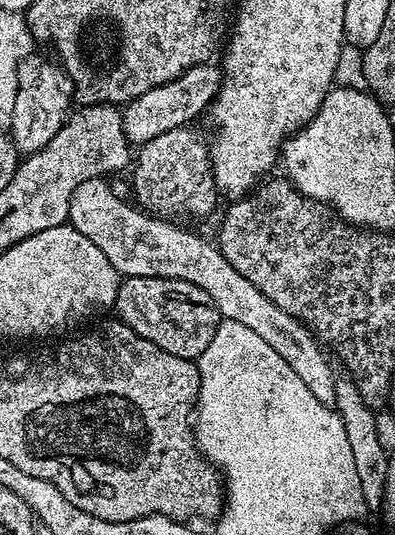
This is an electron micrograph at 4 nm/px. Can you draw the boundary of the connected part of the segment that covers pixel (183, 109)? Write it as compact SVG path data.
M211 62L200 63L191 67L186 73L179 75L166 85L155 86L149 92L129 103L123 110L124 132L134 145L143 145L162 133L170 133L170 129L187 127L200 114L211 108L217 93L220 91L222 71L219 66L212 67Z

